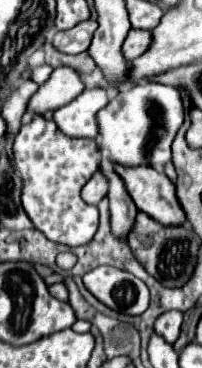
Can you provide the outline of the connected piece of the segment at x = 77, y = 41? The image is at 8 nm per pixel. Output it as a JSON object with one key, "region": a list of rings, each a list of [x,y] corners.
{"region":[[[89,19],[88,22],[80,22],[70,30],[62,30],[54,34],[54,46],[64,54],[80,54],[88,50],[94,30],[98,28],[96,20]]]}

